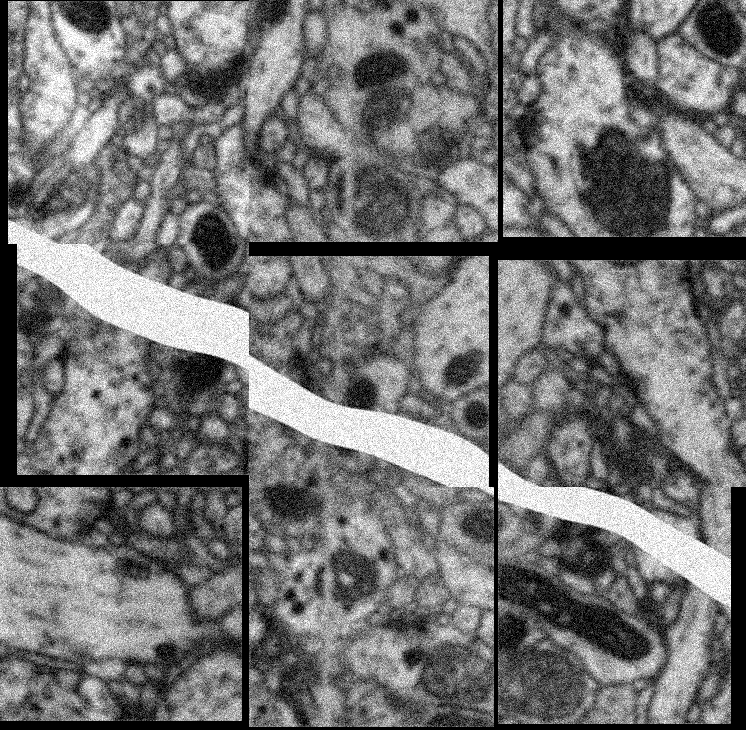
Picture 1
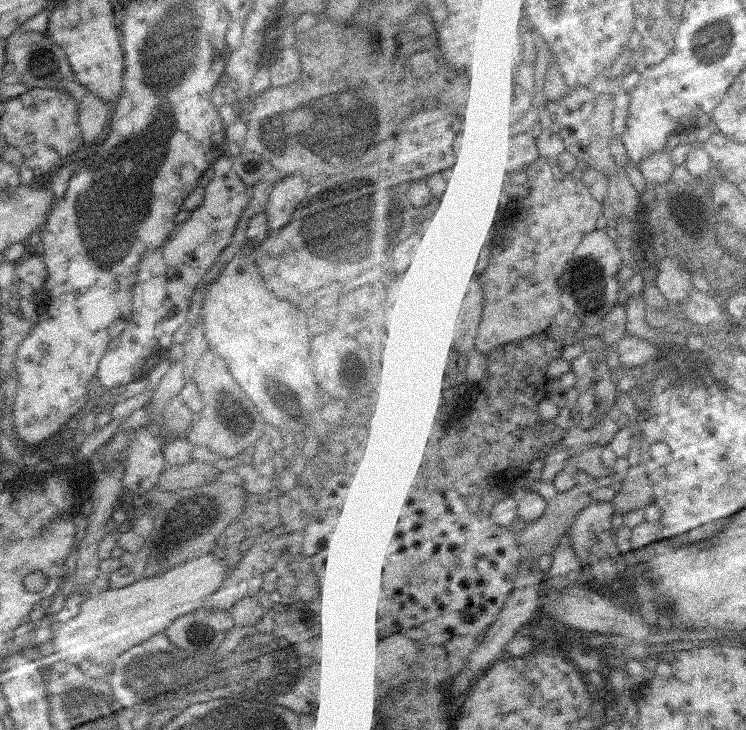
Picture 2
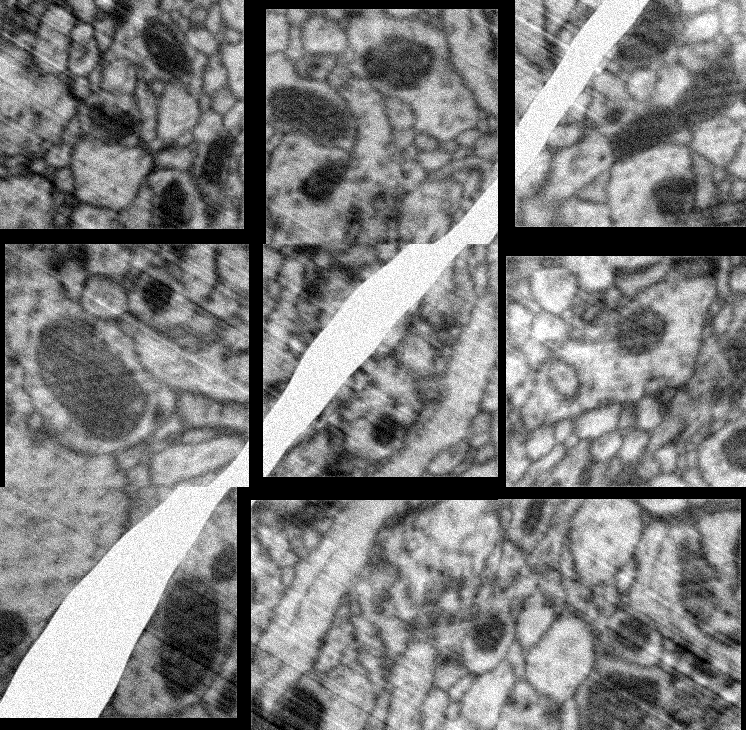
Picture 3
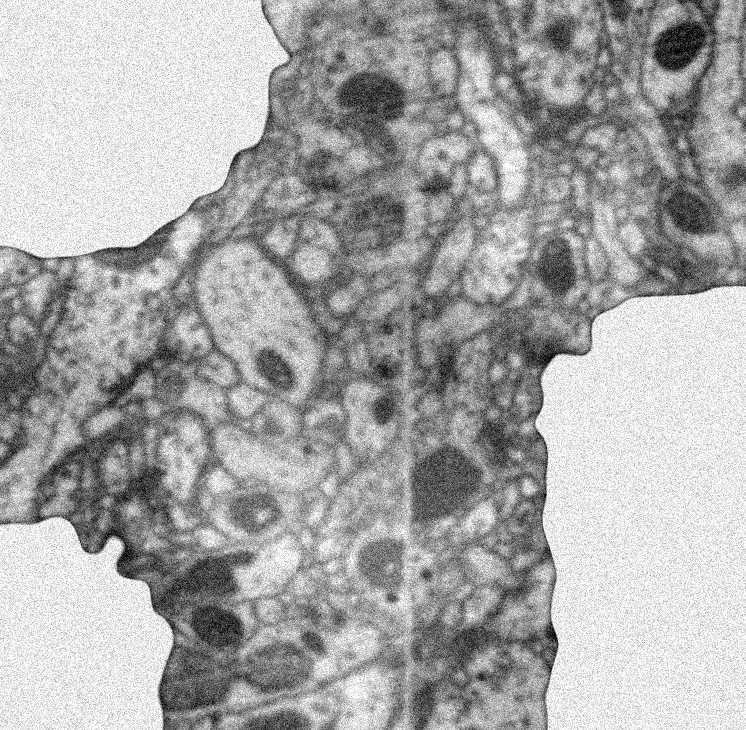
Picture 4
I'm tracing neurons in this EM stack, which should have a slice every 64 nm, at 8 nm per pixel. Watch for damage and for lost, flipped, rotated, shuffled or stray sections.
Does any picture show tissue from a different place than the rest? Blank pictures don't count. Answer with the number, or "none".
3

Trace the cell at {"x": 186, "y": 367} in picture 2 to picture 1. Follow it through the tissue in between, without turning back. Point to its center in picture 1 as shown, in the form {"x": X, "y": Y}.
{"x": 550, "y": 392}

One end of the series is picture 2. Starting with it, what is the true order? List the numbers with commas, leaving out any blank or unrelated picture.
2, 1, 4

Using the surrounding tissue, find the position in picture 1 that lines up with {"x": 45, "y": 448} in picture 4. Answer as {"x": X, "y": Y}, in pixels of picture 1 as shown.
{"x": 704, "y": 453}

